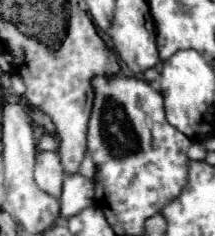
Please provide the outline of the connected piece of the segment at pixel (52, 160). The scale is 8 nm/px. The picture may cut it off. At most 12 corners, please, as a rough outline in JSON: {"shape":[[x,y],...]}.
{"shape":[[37,152],[35,182],[59,198],[65,172],[57,152]]}

